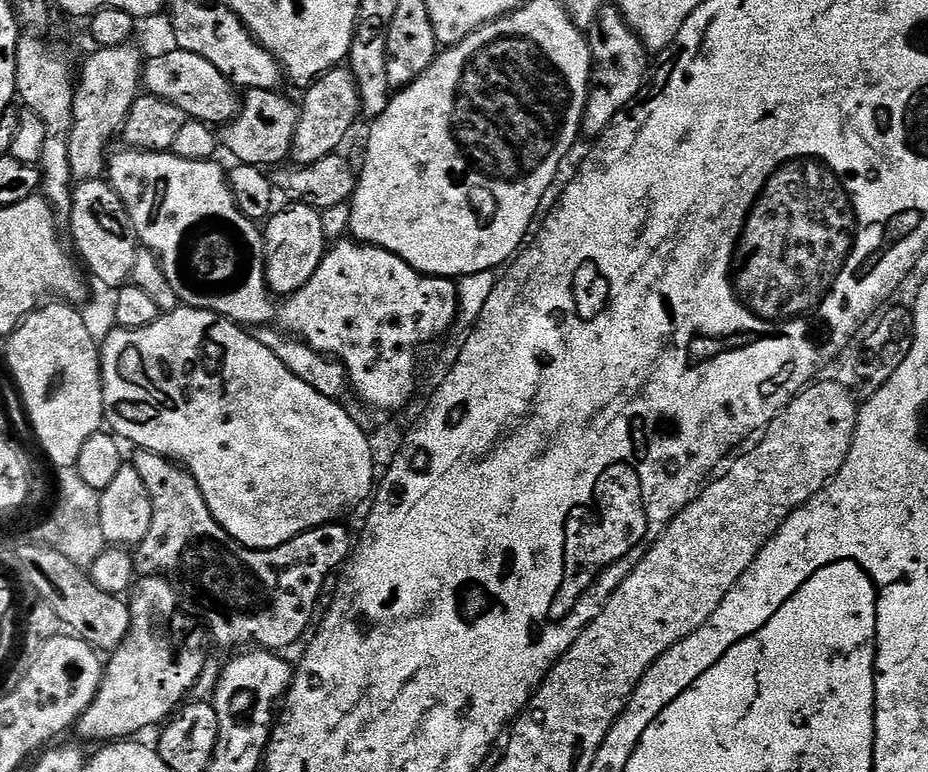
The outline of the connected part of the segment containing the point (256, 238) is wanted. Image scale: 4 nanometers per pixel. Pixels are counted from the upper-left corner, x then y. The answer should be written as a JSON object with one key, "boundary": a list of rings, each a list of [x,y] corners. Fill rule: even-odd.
{"boundary":[[[171,150],[111,153],[106,179],[128,211],[137,241],[158,257],[160,269],[170,282],[173,297],[181,305],[216,312],[241,326],[264,326],[272,316],[268,284],[264,281],[264,237],[257,221],[238,210],[226,179],[225,169],[212,160],[178,158]]]}

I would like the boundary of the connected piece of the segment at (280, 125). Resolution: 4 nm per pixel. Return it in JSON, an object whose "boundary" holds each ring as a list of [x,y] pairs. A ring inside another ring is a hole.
{"boundary":[[[250,88],[243,93],[236,115],[223,129],[224,136],[222,132],[223,151],[225,148],[233,156],[233,161],[257,166],[276,166],[289,157],[298,108],[282,93],[283,91],[271,88]]]}

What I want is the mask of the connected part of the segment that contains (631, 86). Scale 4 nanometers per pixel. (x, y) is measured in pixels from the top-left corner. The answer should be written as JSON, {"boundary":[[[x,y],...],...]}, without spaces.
{"boundary":[[[605,6],[596,13],[591,24],[587,25],[586,35],[592,55],[592,78],[588,86],[588,100],[584,107],[582,132],[591,138],[599,137],[611,124],[614,114],[641,95],[646,84],[650,59],[644,44],[634,29],[626,21],[620,9]]]}

